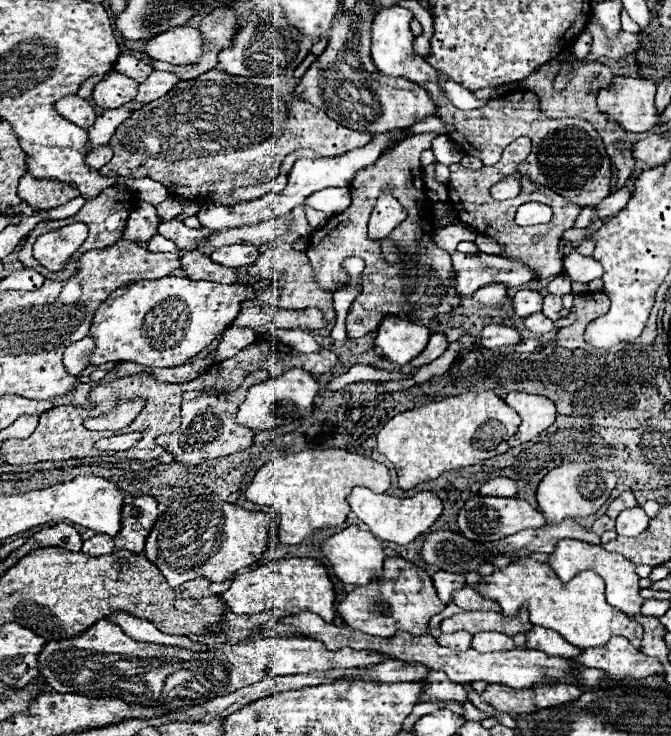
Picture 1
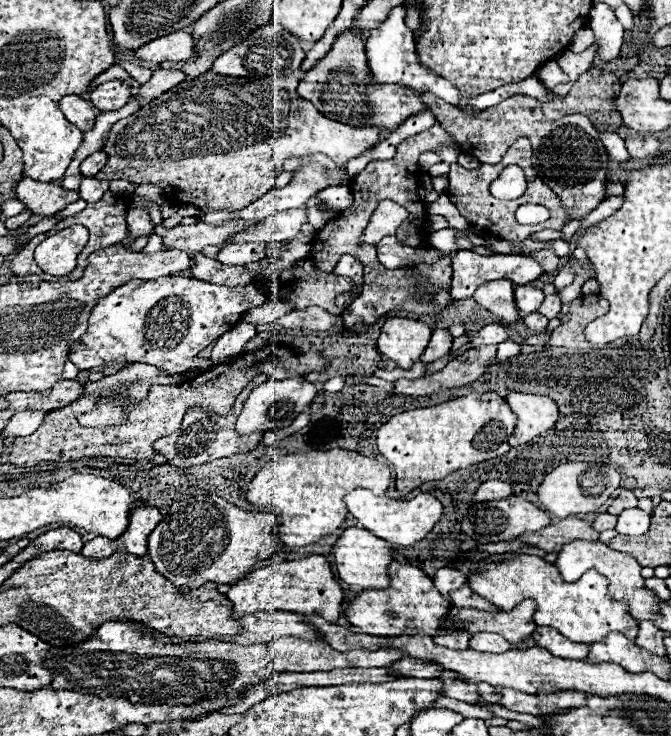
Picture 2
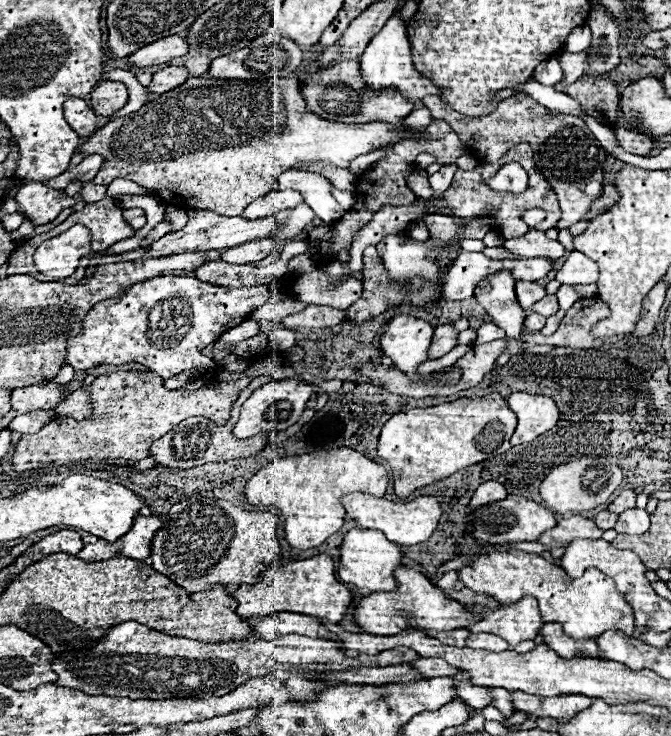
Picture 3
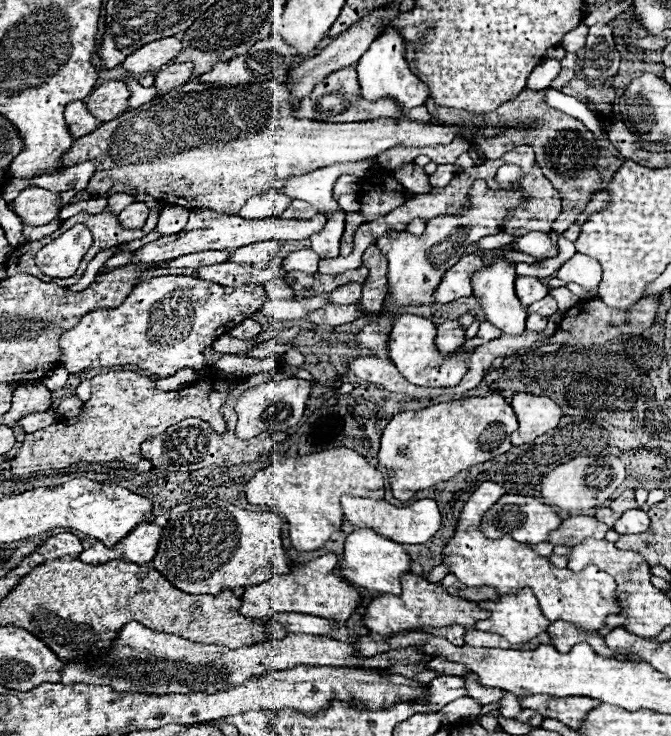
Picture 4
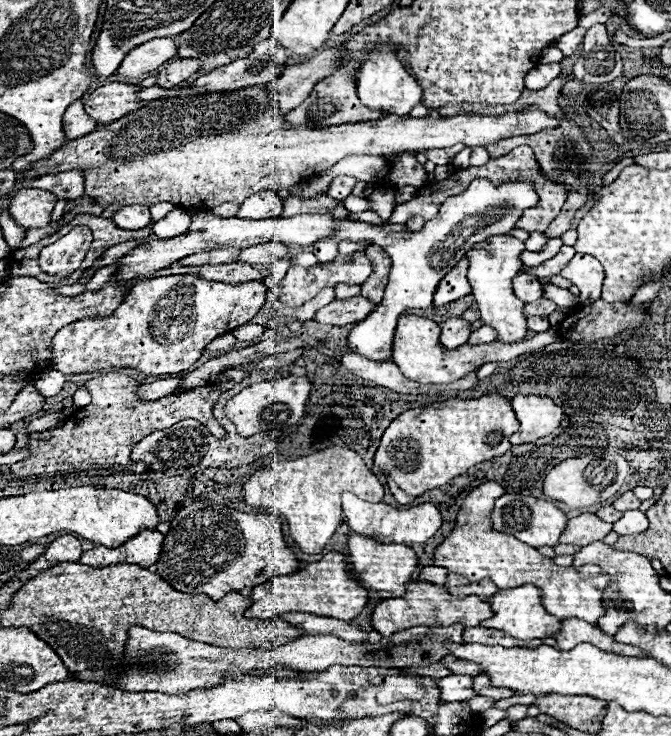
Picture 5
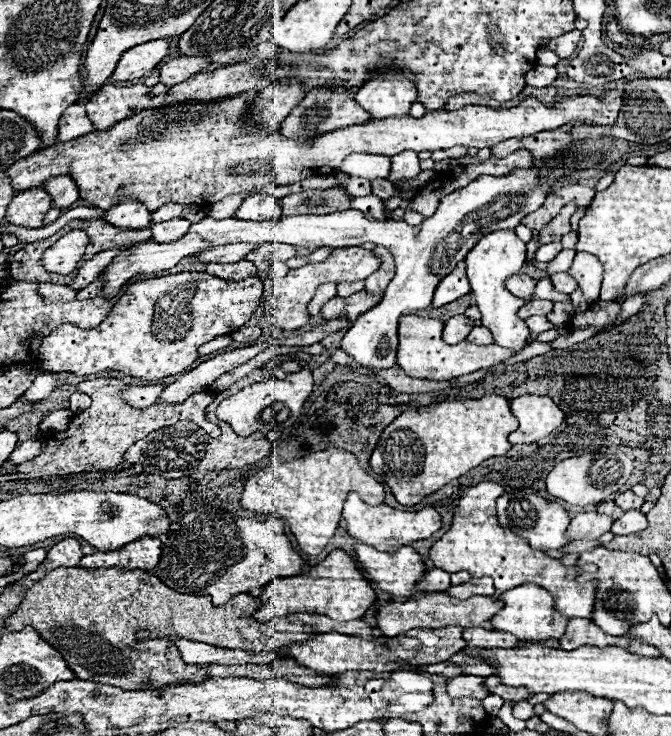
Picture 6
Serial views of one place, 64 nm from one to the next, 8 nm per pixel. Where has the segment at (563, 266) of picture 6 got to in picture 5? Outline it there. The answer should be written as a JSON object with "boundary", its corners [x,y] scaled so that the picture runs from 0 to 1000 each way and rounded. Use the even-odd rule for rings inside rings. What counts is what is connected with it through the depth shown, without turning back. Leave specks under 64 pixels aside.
{"boundary":[[[838,334],[835,342],[832,342],[823,353],[817,353],[817,356],[811,356],[811,359],[805,359],[805,361],[796,361],[796,364],[781,364],[778,370],[796,372],[796,375],[802,375],[802,378],[829,375],[829,372],[835,372],[835,370],[846,361],[846,356],[852,353],[855,345],[858,345],[858,340],[855,340],[852,334]]]}

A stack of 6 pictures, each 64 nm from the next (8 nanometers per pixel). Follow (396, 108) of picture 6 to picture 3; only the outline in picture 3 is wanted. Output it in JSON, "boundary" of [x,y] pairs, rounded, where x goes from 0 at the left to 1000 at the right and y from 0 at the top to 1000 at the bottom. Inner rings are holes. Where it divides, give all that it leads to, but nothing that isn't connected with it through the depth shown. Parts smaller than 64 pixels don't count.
{"boundary":[[[587,19],[575,30],[575,35],[566,41],[566,46],[560,46],[560,52],[554,52],[545,71],[537,76],[537,101],[539,101],[539,109],[548,122],[587,120],[587,122],[596,122],[596,128],[617,141],[626,141],[629,133],[638,128],[653,128],[653,120],[638,106],[626,103],[626,98],[620,98],[614,90],[611,57],[608,57],[605,35],[602,35],[596,19]]]}

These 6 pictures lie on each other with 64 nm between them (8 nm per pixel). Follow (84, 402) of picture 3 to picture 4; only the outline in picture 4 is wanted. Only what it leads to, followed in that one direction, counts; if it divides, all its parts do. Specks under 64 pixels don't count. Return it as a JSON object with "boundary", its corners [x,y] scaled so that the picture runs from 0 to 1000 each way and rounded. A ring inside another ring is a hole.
{"boundary":[[[107,538],[101,543],[92,543],[92,549],[86,552],[83,560],[89,563],[89,568],[107,568],[122,560],[122,552],[125,552],[125,546],[119,546],[113,538]]]}

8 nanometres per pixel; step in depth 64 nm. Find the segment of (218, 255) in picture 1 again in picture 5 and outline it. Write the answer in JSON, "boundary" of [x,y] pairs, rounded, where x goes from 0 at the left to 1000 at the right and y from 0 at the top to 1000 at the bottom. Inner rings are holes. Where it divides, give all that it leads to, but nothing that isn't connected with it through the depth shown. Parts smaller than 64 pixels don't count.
{"boundary":[[[393,329],[393,332],[364,337],[355,348],[355,356],[402,359],[414,351],[429,351],[429,334],[423,334],[420,329]]]}

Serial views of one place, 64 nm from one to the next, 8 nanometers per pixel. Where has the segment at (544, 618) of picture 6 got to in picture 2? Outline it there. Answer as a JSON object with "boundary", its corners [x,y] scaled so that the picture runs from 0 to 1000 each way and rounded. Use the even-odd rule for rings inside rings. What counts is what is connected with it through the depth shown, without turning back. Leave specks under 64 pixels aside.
{"boundary":[[[778,815],[760,832],[748,832],[748,829],[724,832],[724,829],[709,829],[709,826],[689,826],[677,842],[692,845],[689,856],[700,861],[736,859],[736,861],[751,864],[760,875],[769,875],[796,861],[799,856],[796,832],[799,832],[799,818]]]}

